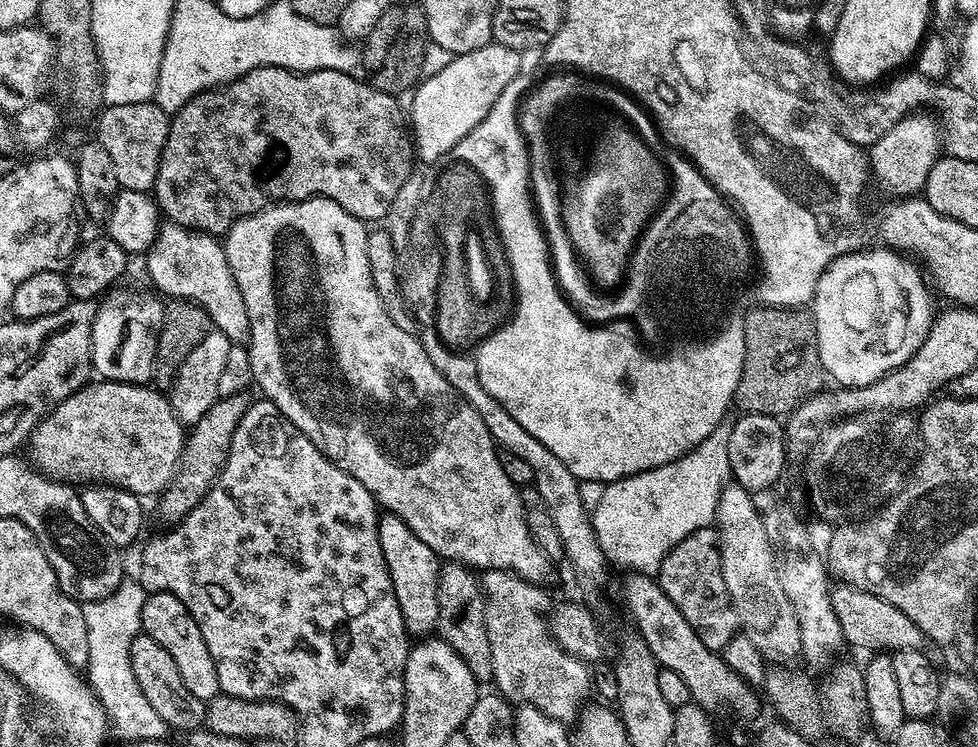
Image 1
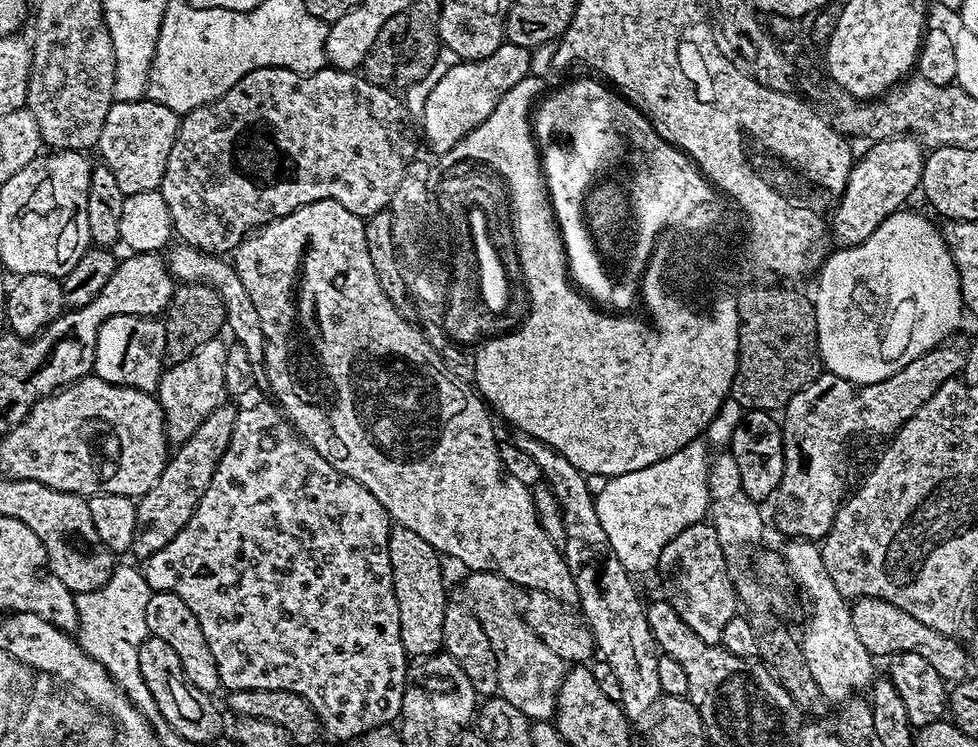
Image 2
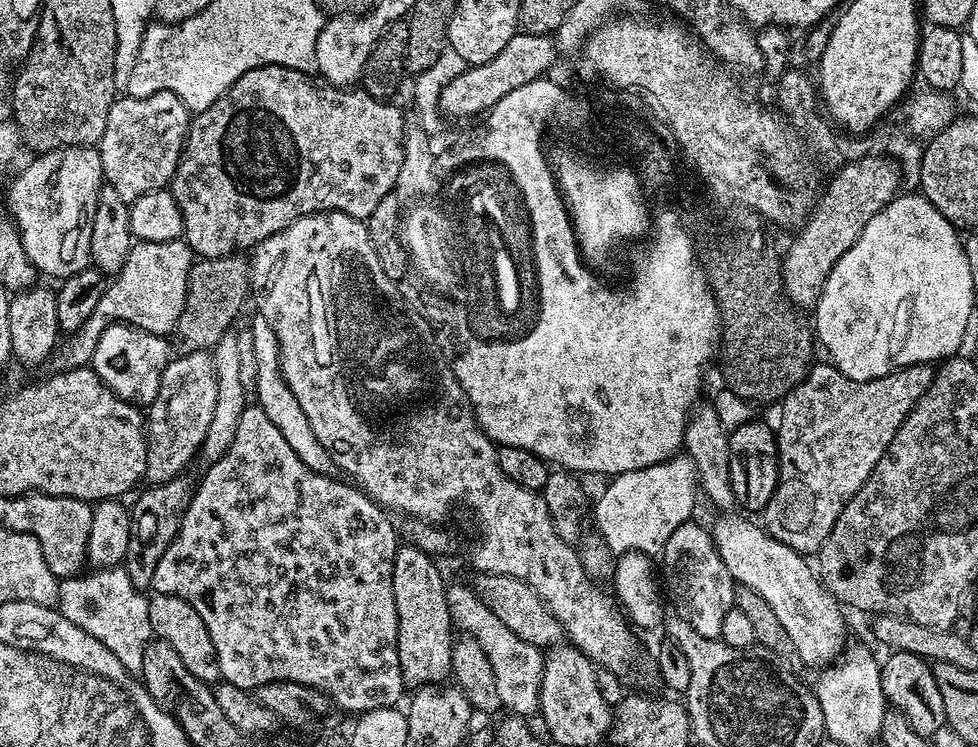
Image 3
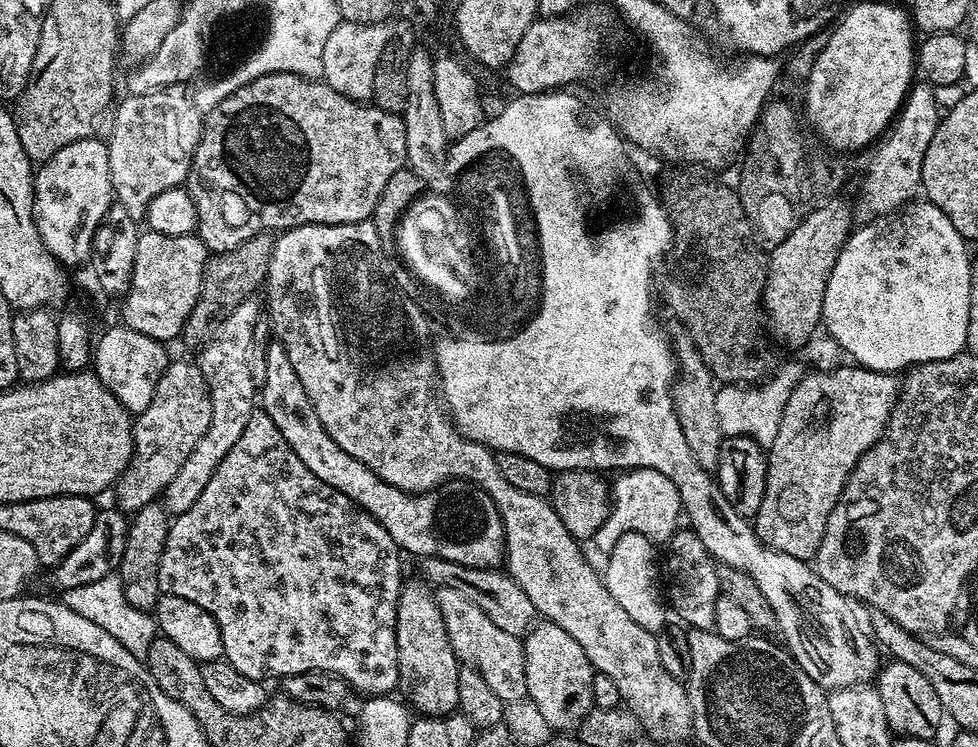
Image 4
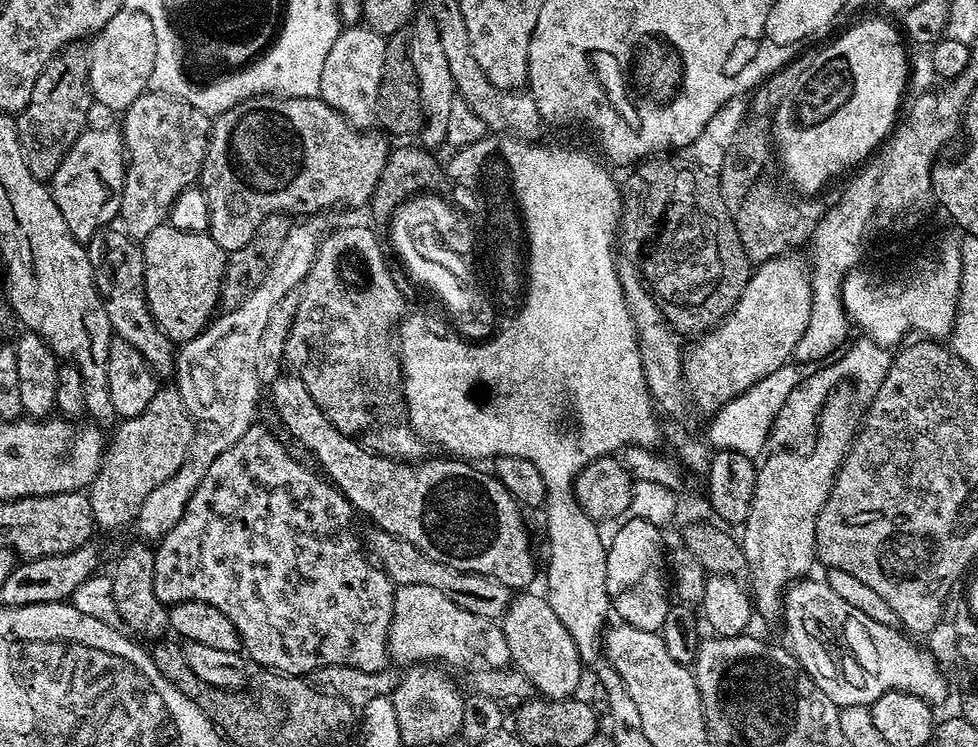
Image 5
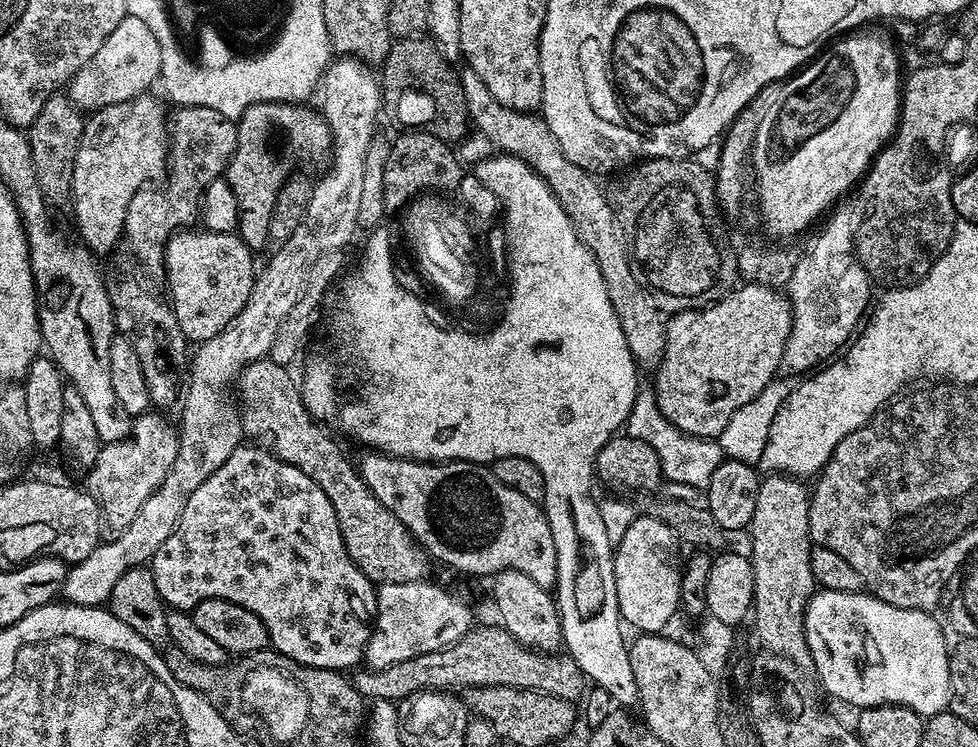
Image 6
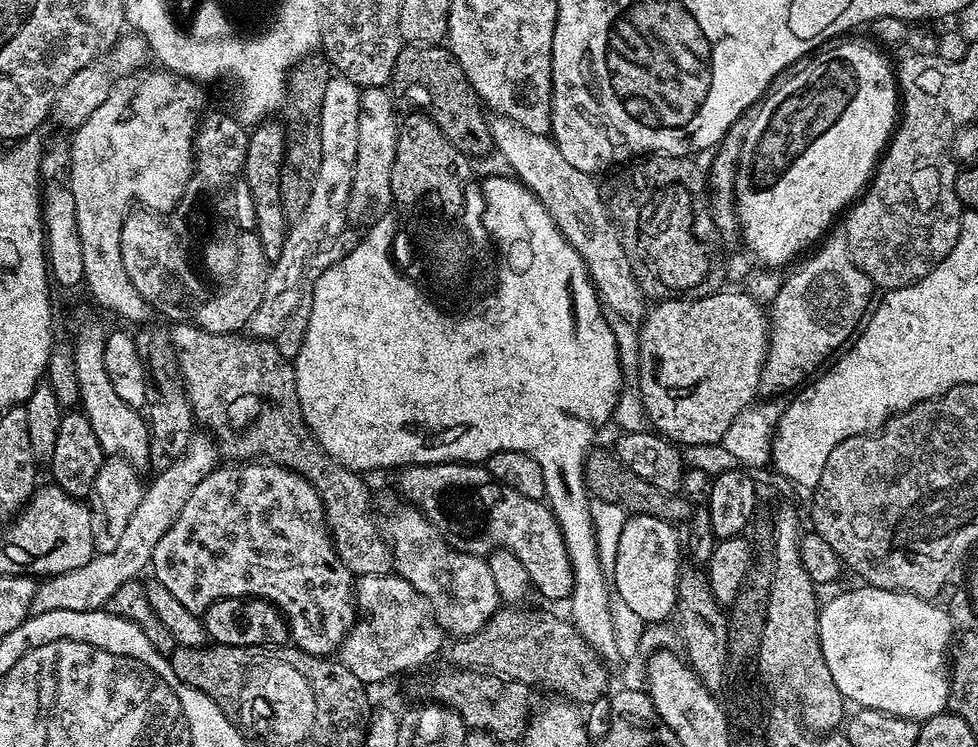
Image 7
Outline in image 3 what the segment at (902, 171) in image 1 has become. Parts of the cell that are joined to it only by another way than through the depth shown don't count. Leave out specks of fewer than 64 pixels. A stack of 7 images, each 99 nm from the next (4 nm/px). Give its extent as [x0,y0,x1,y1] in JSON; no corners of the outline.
[783,155,902,309]

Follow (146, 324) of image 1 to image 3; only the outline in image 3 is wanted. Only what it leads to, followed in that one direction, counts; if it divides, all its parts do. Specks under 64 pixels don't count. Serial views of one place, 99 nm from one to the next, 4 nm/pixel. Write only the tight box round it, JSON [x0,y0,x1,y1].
[90,322,170,406]

